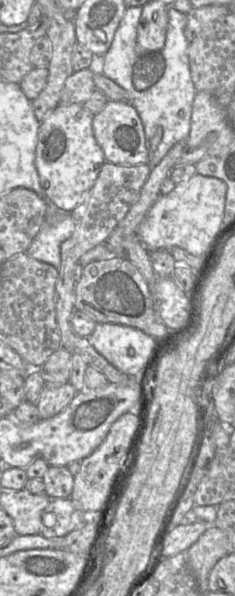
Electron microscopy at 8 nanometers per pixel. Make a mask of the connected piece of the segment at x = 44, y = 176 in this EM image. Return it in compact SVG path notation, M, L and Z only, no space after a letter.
M81 103L59 104L40 123L35 150L35 166L44 189L46 201L57 211L71 212L85 199L93 187L102 165L106 162L103 150L96 141L93 131L93 114Z

